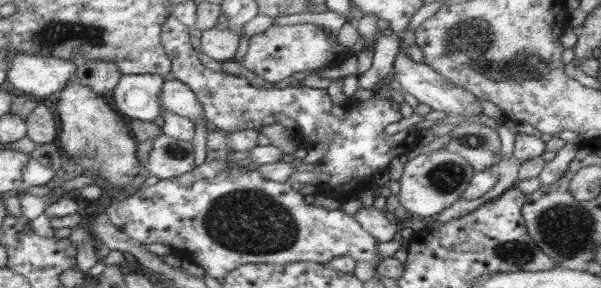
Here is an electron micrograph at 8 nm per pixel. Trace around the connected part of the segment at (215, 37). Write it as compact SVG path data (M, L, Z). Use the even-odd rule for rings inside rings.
M216 27L204 30L201 33L201 53L212 60L227 61L234 58L240 39L240 33L225 28L218 30Z

